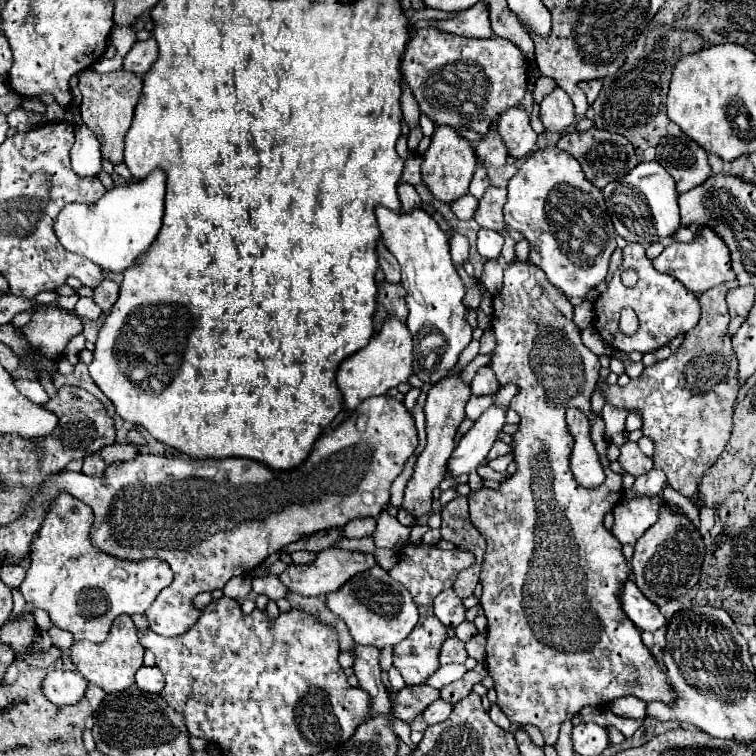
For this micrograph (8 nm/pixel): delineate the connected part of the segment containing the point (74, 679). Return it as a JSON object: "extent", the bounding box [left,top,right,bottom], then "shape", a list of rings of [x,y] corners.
{"extent":[42,670,88,704],"shape":[[[52,670],[42,680],[42,692],[54,704],[76,704],[82,698],[88,682],[78,672],[64,672]]]}

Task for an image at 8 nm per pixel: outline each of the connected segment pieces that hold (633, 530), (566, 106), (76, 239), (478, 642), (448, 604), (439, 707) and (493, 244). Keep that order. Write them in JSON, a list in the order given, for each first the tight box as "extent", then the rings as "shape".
[{"extent":[612,498,660,544],"shape":[[[622,498],[612,510],[614,526],[612,534],[620,544],[636,544],[636,540],[652,526],[658,518],[660,498]]]},{"extent":[540,88,574,132],"shape":[[[554,88],[540,102],[540,118],[548,132],[564,132],[574,122],[574,106],[562,88]]]},{"extent":[54,168,166,272],"shape":[[[156,168],[142,180],[114,184],[96,204],[64,206],[54,222],[54,234],[68,252],[86,256],[108,272],[124,272],[156,240],[164,218],[164,194],[166,172]]]},{"extent":[466,634,486,662],"shape":[[[476,634],[472,640],[466,642],[466,652],[470,658],[476,658],[478,662],[484,660],[484,644],[486,644],[486,636],[484,634]]]},{"extent":[434,590,466,628],"shape":[[[444,590],[434,598],[434,614],[444,626],[456,628],[464,620],[466,608],[462,604],[462,598],[458,598],[454,590]]]},{"extent":[422,698,452,724],"shape":[[[438,698],[436,702],[432,702],[432,704],[422,712],[422,716],[424,716],[424,720],[426,720],[428,724],[438,724],[438,722],[446,720],[446,718],[450,716],[450,712],[452,712],[452,704],[446,702],[446,700],[442,700],[442,698]]]},{"extent":[478,228,504,260],"shape":[[[486,228],[478,230],[478,252],[482,258],[486,260],[500,258],[502,244],[504,244],[504,238],[496,230],[486,230]]]}]

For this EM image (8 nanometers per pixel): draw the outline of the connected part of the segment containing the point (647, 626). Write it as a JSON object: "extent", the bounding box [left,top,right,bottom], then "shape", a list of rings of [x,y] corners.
{"extent":[622,580,666,632],"shape":[[[628,580],[622,588],[622,608],[626,616],[642,630],[642,632],[656,632],[666,624],[666,618],[658,610],[656,604],[652,604],[640,590],[638,586]]]}

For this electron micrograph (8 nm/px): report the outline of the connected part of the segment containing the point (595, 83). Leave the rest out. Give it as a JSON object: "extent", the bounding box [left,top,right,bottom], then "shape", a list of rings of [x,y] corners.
{"extent":[578,80,602,104],"shape":[[[590,80],[590,82],[578,82],[578,86],[580,86],[580,88],[582,88],[582,92],[586,94],[586,98],[588,98],[588,104],[592,104],[592,102],[596,100],[596,96],[598,96],[600,88],[602,88],[602,80]]]}

